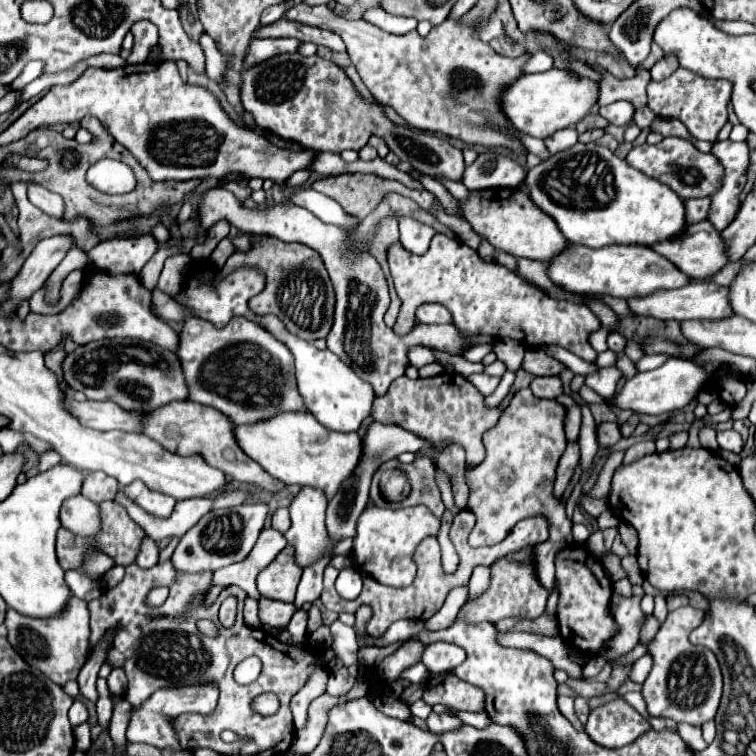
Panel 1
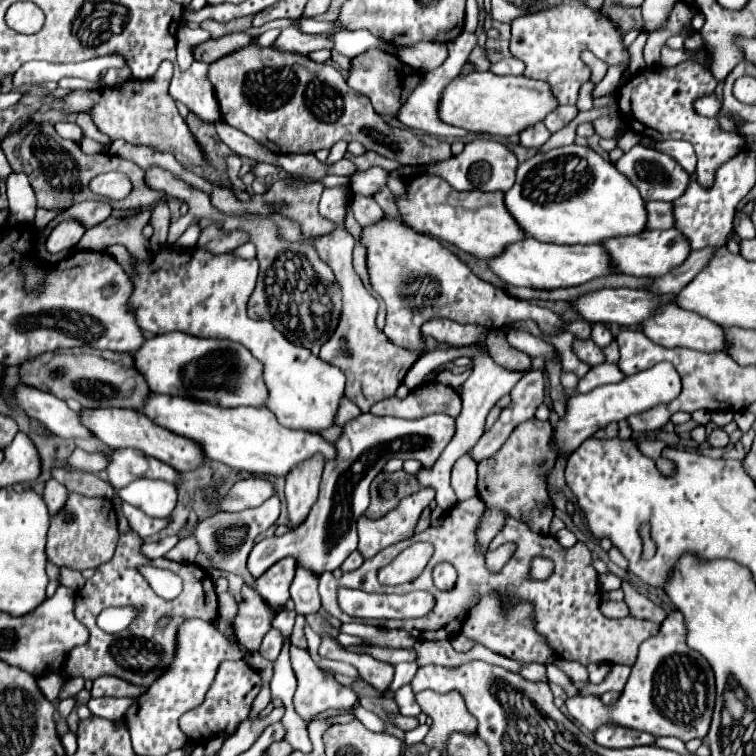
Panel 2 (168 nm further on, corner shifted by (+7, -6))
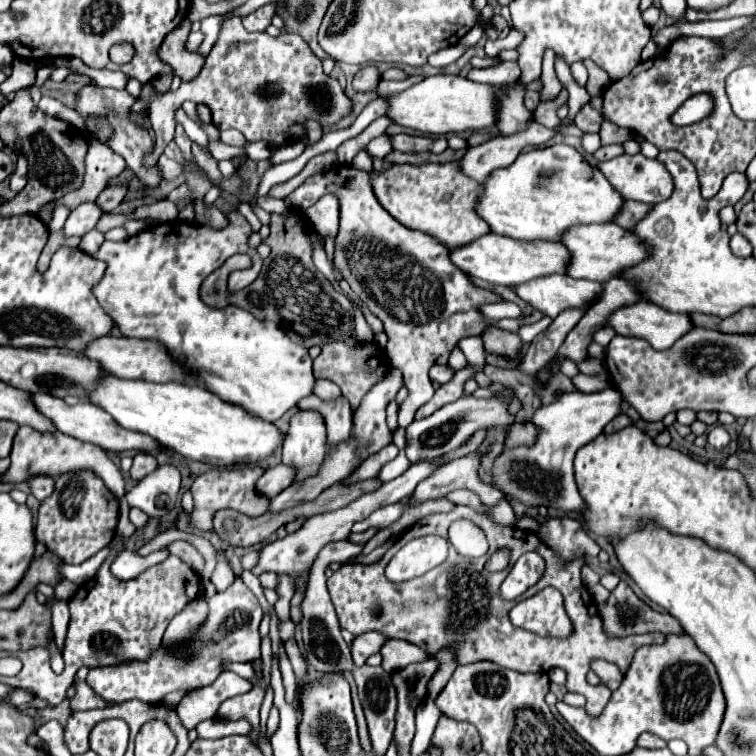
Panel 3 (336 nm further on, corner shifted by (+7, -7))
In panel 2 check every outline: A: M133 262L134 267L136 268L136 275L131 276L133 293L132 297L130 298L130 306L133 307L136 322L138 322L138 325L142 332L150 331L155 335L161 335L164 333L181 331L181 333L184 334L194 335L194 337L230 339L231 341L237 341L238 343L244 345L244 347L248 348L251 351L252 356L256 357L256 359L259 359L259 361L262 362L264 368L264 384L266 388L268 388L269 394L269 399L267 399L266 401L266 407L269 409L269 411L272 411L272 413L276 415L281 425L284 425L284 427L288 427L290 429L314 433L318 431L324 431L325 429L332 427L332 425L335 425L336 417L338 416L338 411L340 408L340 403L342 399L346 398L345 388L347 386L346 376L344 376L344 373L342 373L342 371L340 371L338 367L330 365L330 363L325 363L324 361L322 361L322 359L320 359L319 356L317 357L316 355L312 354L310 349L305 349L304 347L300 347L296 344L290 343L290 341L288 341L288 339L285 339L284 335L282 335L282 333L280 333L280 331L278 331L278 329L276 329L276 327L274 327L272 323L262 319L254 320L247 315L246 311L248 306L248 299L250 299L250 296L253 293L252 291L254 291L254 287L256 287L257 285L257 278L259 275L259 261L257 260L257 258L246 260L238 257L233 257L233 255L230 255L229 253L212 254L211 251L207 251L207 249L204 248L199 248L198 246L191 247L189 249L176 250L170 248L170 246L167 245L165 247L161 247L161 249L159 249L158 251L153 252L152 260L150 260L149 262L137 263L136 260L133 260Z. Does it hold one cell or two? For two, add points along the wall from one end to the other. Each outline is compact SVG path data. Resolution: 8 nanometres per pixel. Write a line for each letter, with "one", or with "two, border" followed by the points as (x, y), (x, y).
A: one

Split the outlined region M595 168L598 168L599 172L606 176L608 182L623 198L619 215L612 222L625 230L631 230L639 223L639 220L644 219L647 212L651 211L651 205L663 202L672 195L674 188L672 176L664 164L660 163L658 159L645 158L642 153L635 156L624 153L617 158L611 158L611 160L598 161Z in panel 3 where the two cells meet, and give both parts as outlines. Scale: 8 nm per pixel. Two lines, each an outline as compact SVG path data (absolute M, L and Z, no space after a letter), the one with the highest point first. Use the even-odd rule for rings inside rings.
M624 153L617 158L611 158L611 160L598 161L595 168L598 168L599 172L606 176L608 182L623 199L655 205L667 200L672 195L674 188L672 176L664 164L660 163L658 159L645 158L642 153L635 156Z
M623 199L619 215L612 222L618 224L621 228L625 228L625 230L631 230L639 223L639 220L644 219L648 211L651 211L651 204Z

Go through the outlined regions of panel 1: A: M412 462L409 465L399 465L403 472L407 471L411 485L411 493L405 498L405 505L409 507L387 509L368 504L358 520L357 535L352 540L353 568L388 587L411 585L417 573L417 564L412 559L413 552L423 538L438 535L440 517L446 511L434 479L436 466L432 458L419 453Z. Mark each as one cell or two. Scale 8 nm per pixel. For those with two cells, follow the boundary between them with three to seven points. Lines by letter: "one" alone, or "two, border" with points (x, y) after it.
A: two, border (409, 507), (415, 504), (422, 504), (434, 516), (439, 518)

